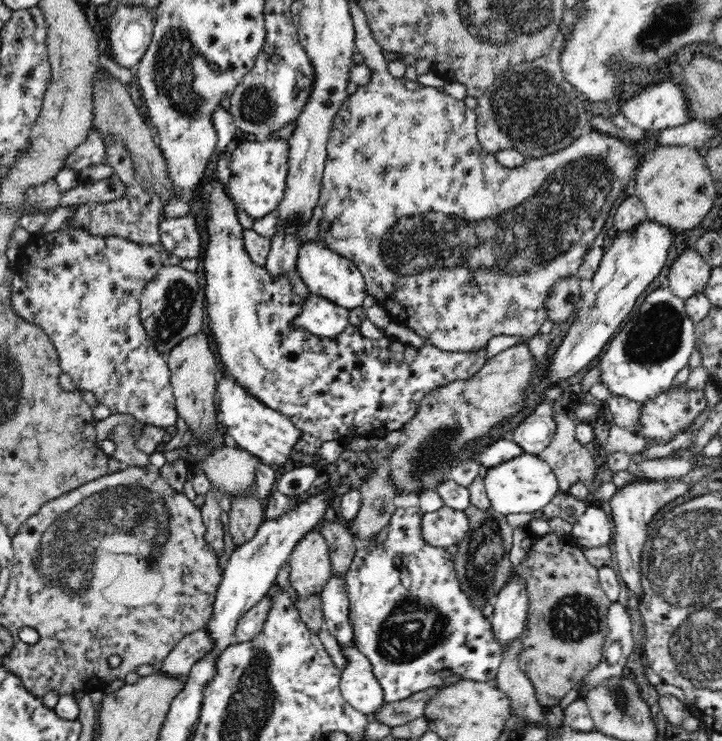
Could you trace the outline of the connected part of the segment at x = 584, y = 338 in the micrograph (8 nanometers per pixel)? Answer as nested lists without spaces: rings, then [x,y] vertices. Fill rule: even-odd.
[[[646,220],[637,229],[615,236],[610,248],[603,252],[597,271],[591,278],[591,291],[577,305],[576,320],[570,325],[561,344],[556,348],[547,366],[546,377],[550,386],[558,385],[586,368],[616,334],[618,326],[636,306],[638,296],[660,274],[666,264],[672,244],[672,229],[659,222]]]

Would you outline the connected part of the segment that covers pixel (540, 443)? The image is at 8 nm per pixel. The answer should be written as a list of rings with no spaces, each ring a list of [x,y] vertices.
[[[532,413],[520,422],[509,437],[521,446],[524,453],[539,455],[552,442],[556,429],[553,415]]]

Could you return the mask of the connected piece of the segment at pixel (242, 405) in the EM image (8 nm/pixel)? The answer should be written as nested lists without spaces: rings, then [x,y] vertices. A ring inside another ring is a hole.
[[[229,374],[219,375],[217,381],[218,398],[220,398],[219,416],[225,426],[225,432],[230,434],[240,449],[258,457],[268,466],[292,464],[292,450],[300,440],[301,432],[286,415],[272,410],[248,393]]]

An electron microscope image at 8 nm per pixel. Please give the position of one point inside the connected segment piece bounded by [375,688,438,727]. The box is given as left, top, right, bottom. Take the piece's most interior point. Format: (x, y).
(394, 714)

